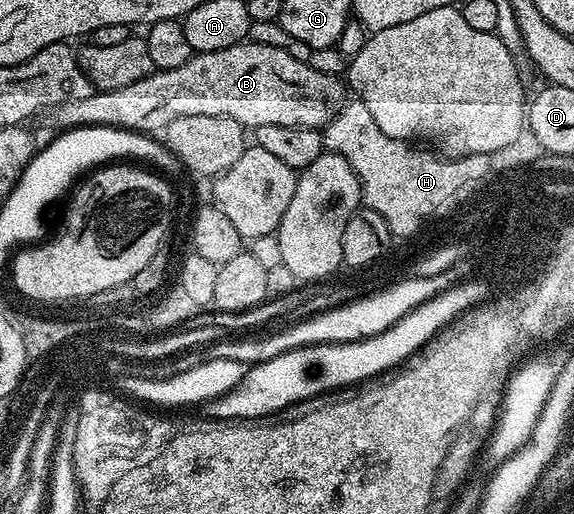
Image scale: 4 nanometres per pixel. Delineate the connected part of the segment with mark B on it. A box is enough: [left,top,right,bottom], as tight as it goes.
[46,41,346,133]

